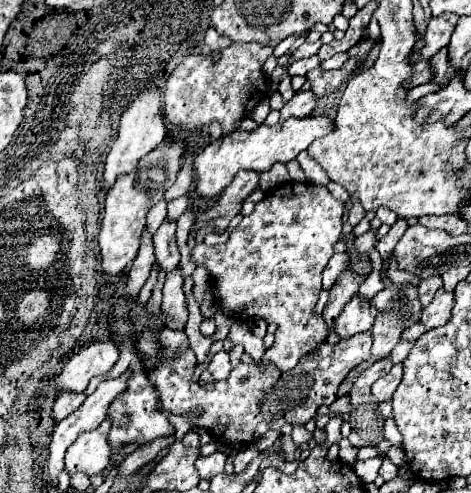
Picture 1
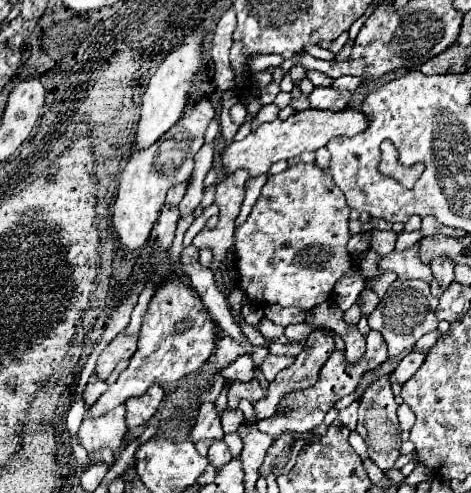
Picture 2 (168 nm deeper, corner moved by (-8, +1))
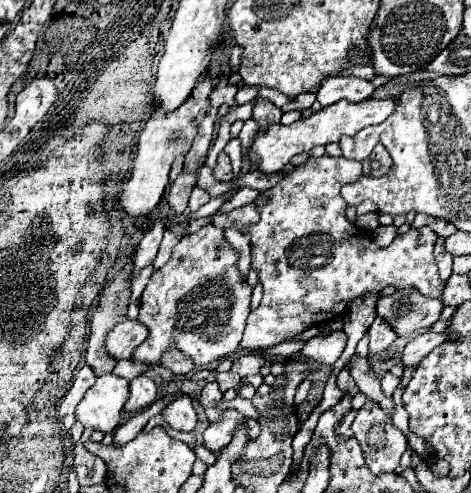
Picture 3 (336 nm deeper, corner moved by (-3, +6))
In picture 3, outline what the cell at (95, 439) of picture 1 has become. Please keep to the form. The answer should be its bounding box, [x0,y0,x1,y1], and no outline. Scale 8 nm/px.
[77,374,129,432]

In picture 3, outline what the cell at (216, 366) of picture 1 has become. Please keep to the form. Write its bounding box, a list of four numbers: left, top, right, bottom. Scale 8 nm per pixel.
[233,354,265,378]

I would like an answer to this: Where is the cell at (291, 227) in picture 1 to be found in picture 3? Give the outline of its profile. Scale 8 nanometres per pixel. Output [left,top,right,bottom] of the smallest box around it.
[241,156,445,352]

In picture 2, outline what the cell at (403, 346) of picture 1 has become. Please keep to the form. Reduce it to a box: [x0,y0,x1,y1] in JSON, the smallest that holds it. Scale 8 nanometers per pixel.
[413,330,439,352]

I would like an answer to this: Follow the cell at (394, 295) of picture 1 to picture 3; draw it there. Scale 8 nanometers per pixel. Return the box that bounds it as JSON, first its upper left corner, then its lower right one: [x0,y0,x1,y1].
[377,288,443,336]

